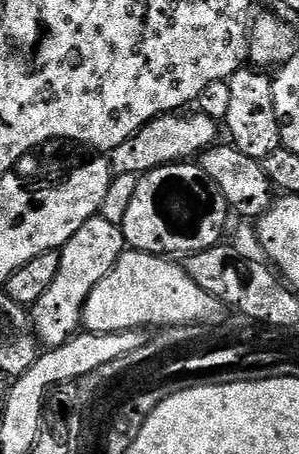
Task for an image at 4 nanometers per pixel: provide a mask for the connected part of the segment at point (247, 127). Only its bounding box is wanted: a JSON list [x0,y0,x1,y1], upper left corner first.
[225,66,281,162]

